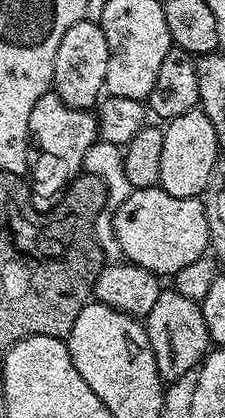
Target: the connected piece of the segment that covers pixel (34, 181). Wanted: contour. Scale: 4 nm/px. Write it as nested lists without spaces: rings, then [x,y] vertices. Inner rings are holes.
[[[47,93],[35,100],[29,121],[29,202],[36,210],[50,210],[55,200],[65,193],[70,182],[82,173],[87,148],[98,141],[97,119],[89,110],[76,110],[55,93]]]

